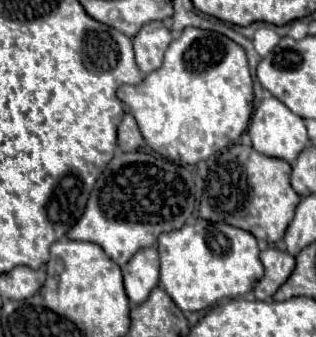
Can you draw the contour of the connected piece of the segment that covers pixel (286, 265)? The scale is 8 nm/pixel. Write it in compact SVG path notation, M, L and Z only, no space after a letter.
M266 248L260 252L260 260L264 264L264 278L254 286L256 300L270 300L272 294L286 282L286 278L294 270L294 256L286 254L278 248Z

